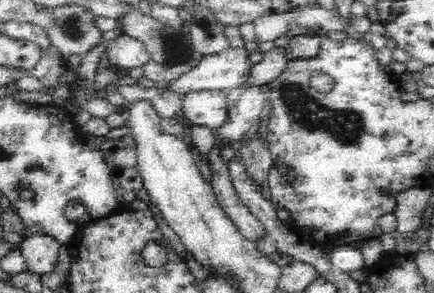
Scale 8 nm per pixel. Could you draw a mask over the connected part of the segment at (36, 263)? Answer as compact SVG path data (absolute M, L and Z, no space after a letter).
M28 233L26 238L22 238L18 243L30 267L30 272L39 275L54 272L58 264L61 245L56 238L40 233Z

